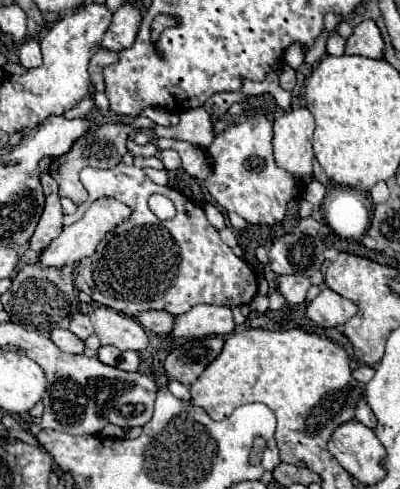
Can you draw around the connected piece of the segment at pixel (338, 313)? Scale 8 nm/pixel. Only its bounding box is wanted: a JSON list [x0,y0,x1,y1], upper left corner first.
[306,288,358,328]

